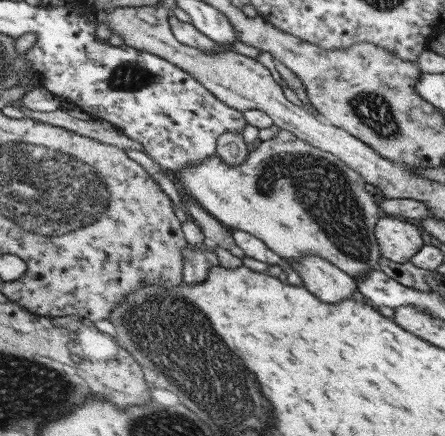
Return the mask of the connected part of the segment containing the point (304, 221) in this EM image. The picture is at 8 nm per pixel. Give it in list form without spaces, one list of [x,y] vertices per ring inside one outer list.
[[[280,128],[273,138],[260,141],[260,144],[258,144],[256,148],[246,154],[246,160],[244,160],[240,166],[226,166],[224,162],[220,162],[218,154],[214,152],[214,156],[202,160],[198,166],[184,166],[184,168],[178,168],[178,170],[174,171],[178,174],[178,183],[180,187],[182,187],[182,190],[188,193],[200,207],[208,212],[208,214],[212,215],[222,225],[230,229],[243,230],[255,236],[260,242],[263,242],[270,248],[274,254],[277,254],[285,261],[296,260],[296,262],[298,262],[302,256],[314,254],[314,256],[318,256],[318,258],[328,260],[328,262],[332,263],[332,266],[336,266],[336,268],[342,270],[342,272],[345,272],[354,280],[356,280],[358,276],[362,278],[364,274],[368,274],[372,269],[378,269],[378,261],[381,254],[374,236],[374,226],[379,219],[378,206],[375,202],[376,197],[362,189],[365,182],[362,180],[362,176],[358,176],[352,168],[348,168],[348,165],[344,164],[344,162],[340,162],[336,156],[332,156],[332,154],[328,154],[328,152],[322,152],[322,150],[318,150],[318,148],[306,144],[304,140],[296,138],[296,136],[294,136],[292,132],[288,132],[288,130],[282,130],[282,128]]]

